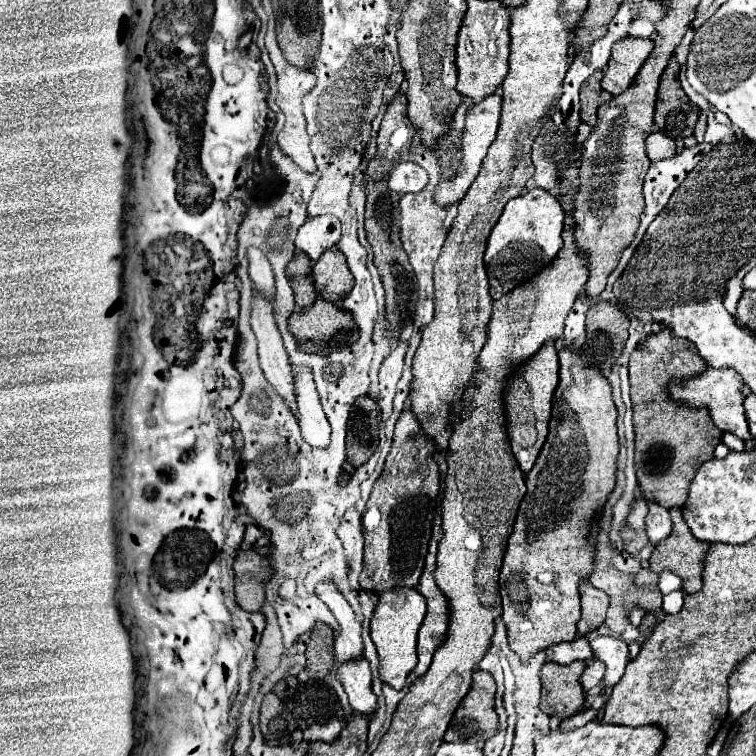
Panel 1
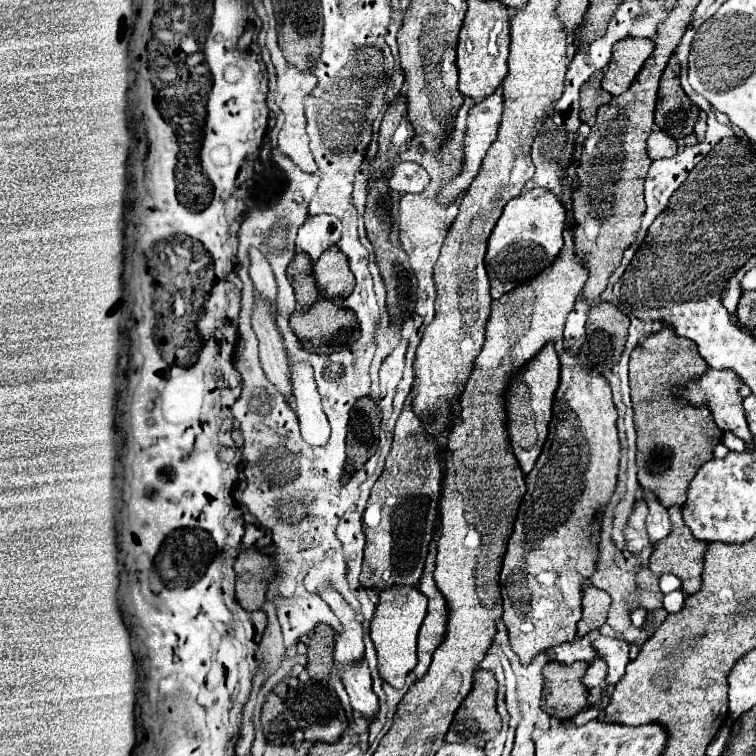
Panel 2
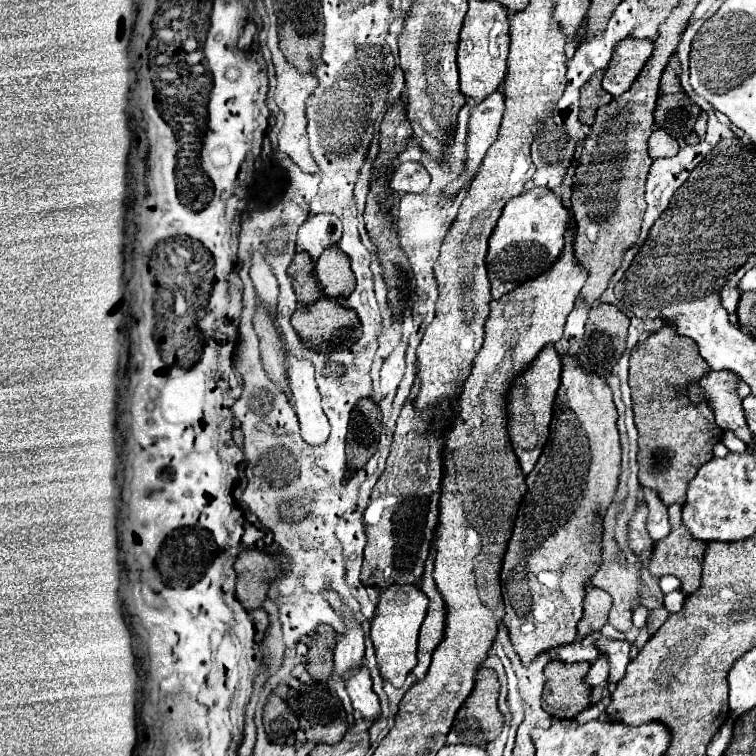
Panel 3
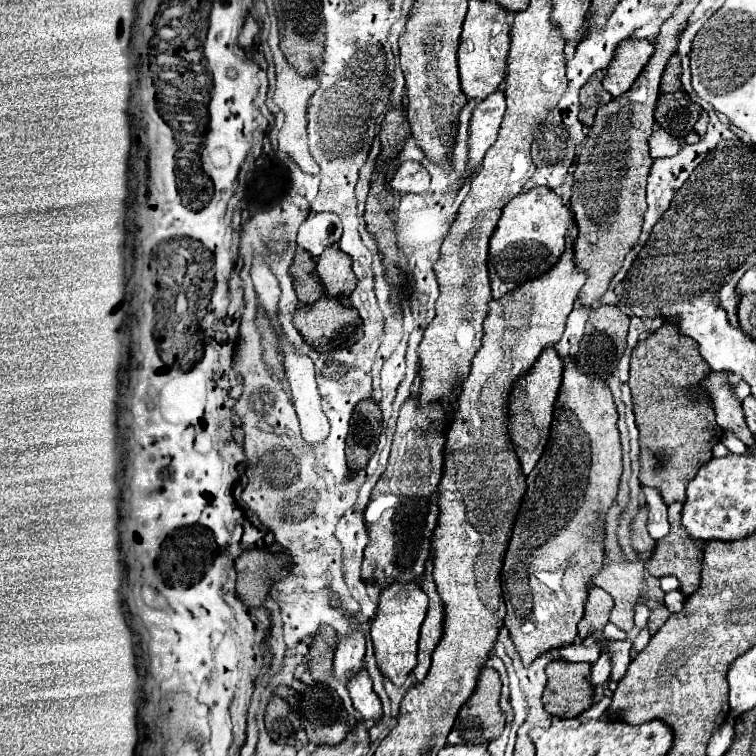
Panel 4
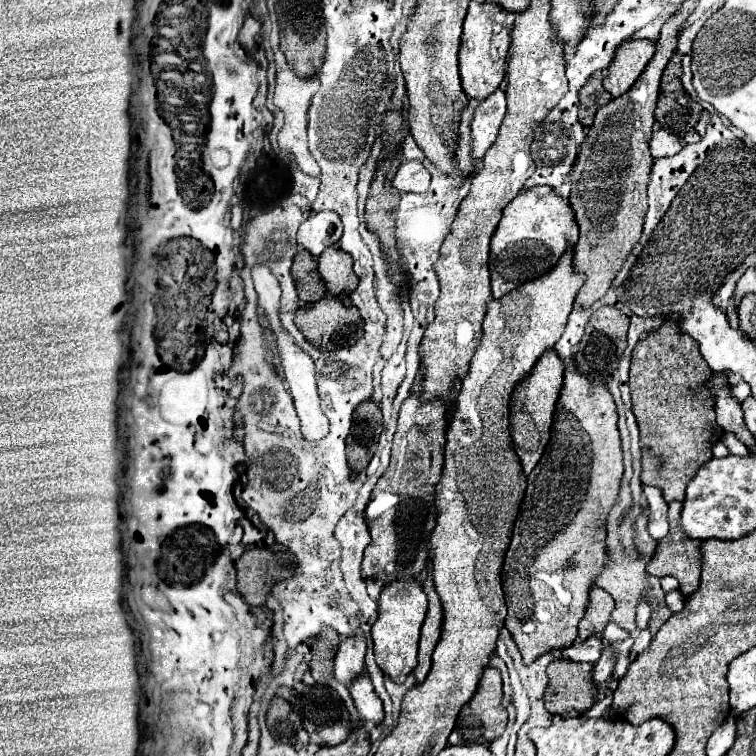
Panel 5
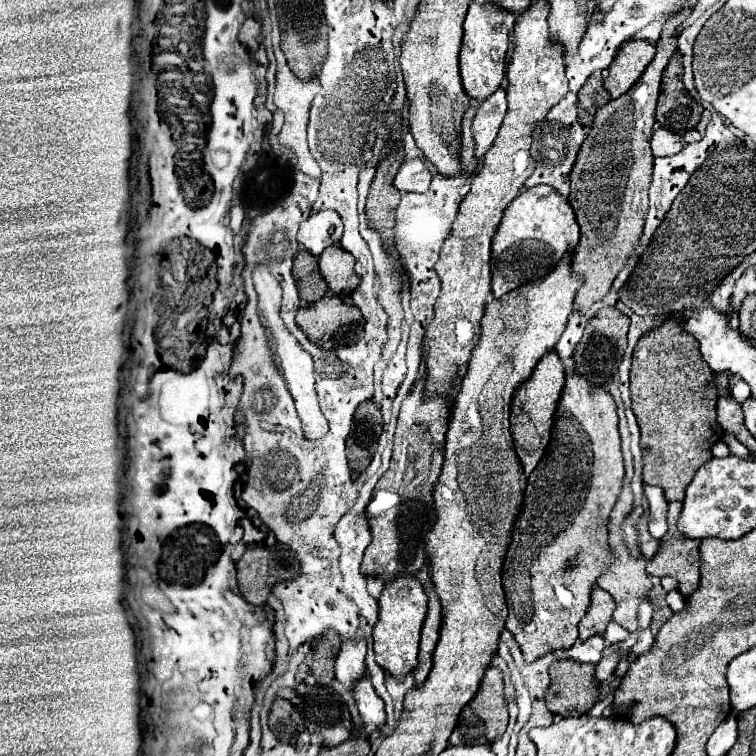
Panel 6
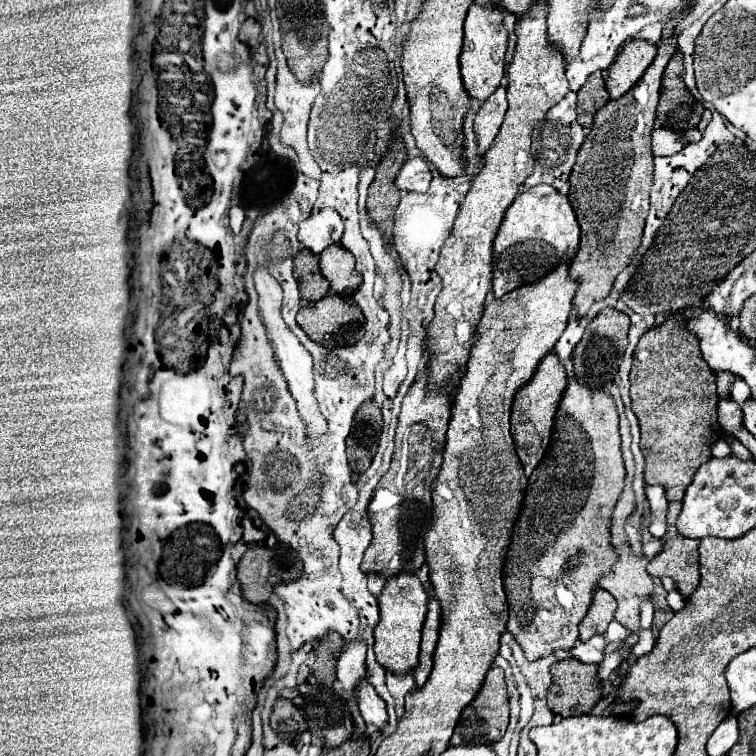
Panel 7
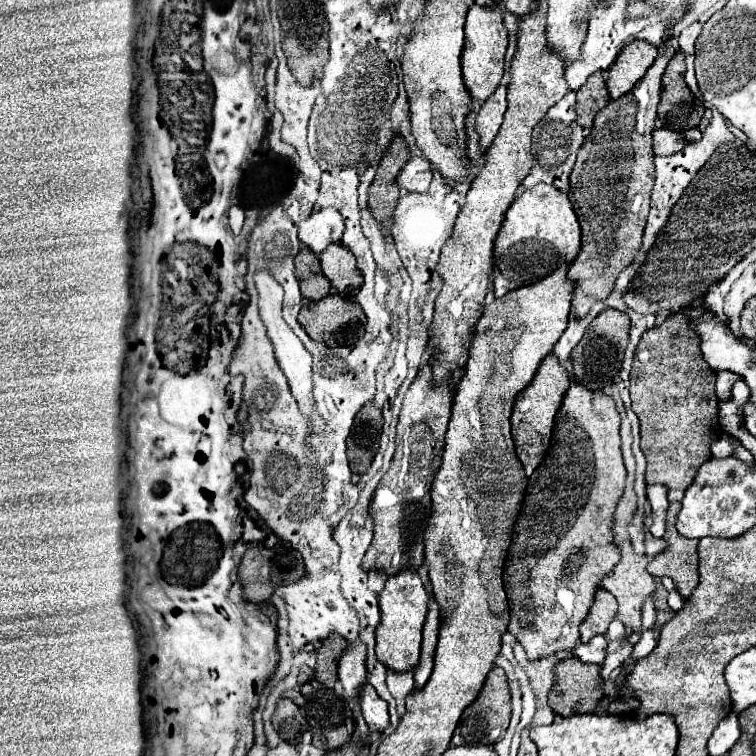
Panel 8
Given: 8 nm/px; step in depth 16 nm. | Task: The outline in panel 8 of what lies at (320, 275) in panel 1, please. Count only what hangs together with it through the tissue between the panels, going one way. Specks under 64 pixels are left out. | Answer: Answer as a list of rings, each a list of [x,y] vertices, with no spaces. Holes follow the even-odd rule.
[[[340,242],[330,244],[322,254],[320,254],[320,264],[324,276],[332,282],[332,288],[338,290],[342,296],[352,298],[356,290],[362,286],[362,272],[356,268],[356,258]]]

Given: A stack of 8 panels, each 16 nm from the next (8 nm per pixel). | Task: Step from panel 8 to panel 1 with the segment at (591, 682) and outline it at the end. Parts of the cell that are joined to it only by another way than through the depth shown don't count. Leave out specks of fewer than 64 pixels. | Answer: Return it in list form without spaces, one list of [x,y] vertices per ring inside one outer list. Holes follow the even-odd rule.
[[[546,662],[542,668],[544,686],[540,710],[560,720],[580,712],[586,706],[586,692],[580,684],[584,668],[584,662],[572,662],[566,666]]]

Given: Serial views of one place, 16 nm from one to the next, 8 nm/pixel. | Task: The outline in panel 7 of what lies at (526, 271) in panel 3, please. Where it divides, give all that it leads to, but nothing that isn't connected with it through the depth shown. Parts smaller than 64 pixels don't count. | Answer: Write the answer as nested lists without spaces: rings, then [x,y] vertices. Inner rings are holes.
[[[540,184],[524,190],[514,198],[514,202],[504,212],[502,226],[494,238],[492,248],[492,284],[494,296],[502,298],[506,292],[532,284],[548,272],[556,270],[562,262],[570,262],[580,244],[580,226],[576,214],[568,202],[568,196],[560,194],[556,188]]]

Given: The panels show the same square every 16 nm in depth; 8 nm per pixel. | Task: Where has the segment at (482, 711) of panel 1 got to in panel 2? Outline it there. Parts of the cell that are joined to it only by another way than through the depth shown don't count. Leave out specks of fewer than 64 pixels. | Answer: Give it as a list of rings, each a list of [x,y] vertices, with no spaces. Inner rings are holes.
[[[478,670],[474,676],[474,688],[468,694],[468,698],[462,702],[462,706],[458,708],[452,728],[446,734],[446,742],[450,742],[450,744],[472,742],[472,744],[484,746],[488,740],[498,736],[500,728],[502,728],[502,716],[496,710],[496,694],[498,694],[498,682],[496,682],[494,672]]]

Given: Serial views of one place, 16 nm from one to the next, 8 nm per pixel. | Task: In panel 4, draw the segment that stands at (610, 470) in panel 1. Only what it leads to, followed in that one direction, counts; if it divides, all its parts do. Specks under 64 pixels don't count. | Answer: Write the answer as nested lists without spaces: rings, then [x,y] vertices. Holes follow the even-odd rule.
[[[572,358],[564,364],[562,378],[564,380],[554,408],[550,440],[536,468],[526,478],[528,490],[514,522],[514,534],[502,568],[502,592],[508,610],[504,626],[510,630],[510,638],[516,644],[524,664],[534,662],[538,656],[554,648],[570,646],[576,640],[576,624],[584,616],[588,586],[606,562],[604,520],[616,500],[622,476],[622,450],[616,428],[618,414],[612,392],[602,380],[584,376]]]

